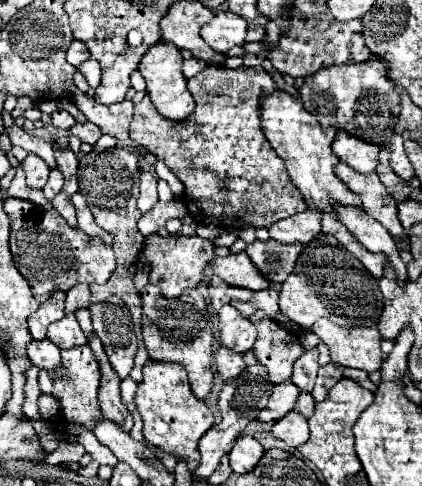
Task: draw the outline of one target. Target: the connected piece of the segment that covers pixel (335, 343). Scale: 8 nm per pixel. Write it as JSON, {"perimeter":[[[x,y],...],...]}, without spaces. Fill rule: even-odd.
{"perimeter":[[[319,319],[311,331],[325,341],[335,363],[343,367],[363,369],[367,373],[381,369],[383,357],[379,349],[381,335],[377,325],[347,329],[333,325],[329,319]]]}

